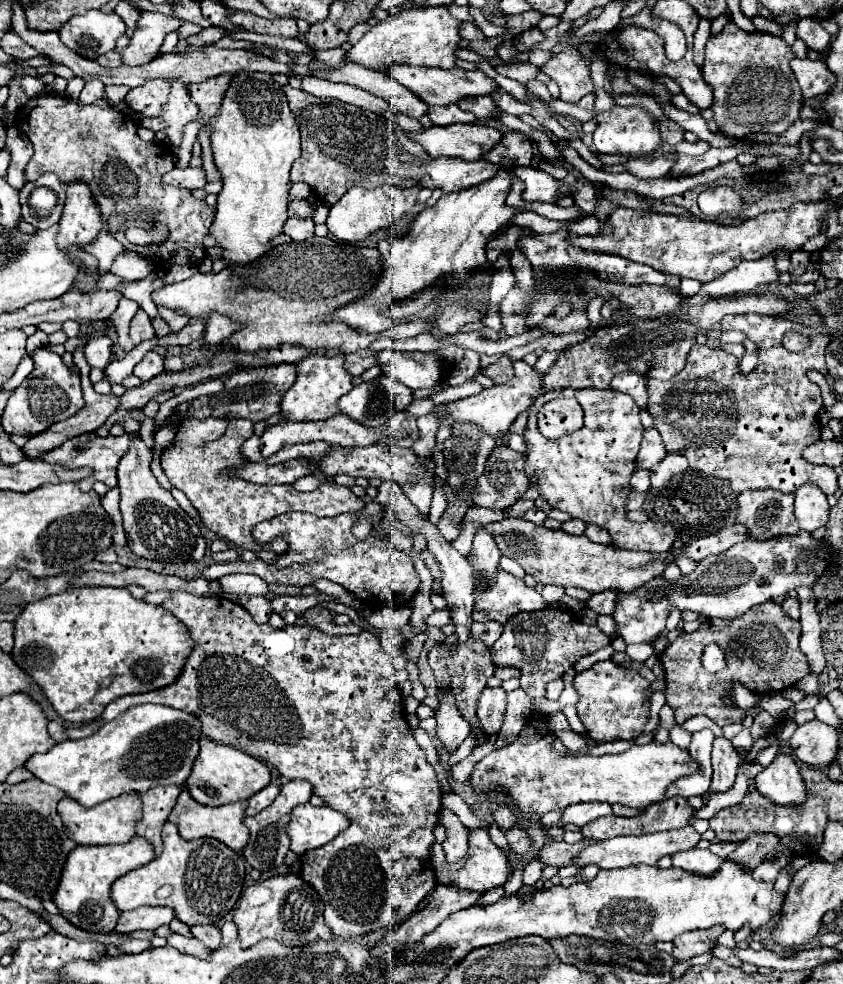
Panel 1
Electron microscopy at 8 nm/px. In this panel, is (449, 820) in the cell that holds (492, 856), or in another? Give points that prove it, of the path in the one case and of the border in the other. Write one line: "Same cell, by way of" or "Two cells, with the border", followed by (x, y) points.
Two cells, with the border (446, 863), (456, 863), (459, 862), (461, 859), (464, 859), (464, 856), (466, 856), (469, 848), (470, 830)

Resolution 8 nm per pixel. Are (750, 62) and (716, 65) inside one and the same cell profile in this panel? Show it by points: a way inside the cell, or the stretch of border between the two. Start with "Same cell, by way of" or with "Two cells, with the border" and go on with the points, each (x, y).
Same cell, by way of (718, 68)

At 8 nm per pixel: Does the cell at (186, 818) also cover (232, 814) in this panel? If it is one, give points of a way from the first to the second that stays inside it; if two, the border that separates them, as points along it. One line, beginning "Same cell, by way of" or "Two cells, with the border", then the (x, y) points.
Same cell, by way of (209, 814)

